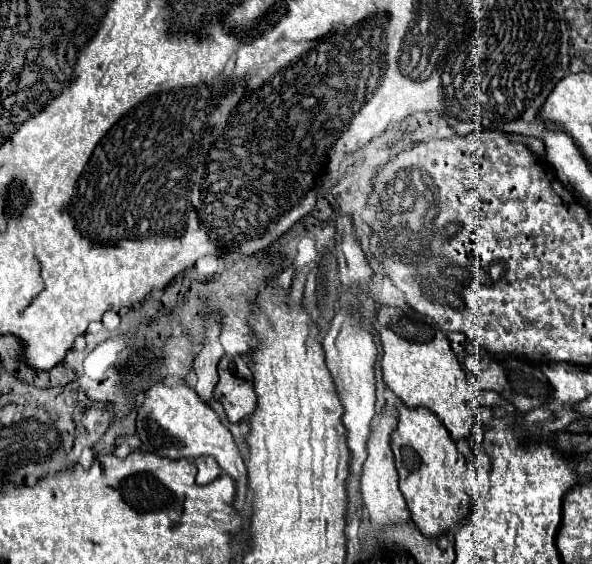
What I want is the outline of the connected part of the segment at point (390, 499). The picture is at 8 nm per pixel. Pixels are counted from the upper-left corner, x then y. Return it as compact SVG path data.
M385 403L383 405L383 413L381 419L377 419L371 425L371 435L367 441L367 459L361 471L361 495L363 495L363 503L369 511L369 517L373 523L379 525L391 525L391 523L401 523L401 521L409 521L409 511L405 505L405 499L397 487L397 469L395 469L395 461L393 461L393 451L391 451L391 433L397 427L397 407L393 403Z

